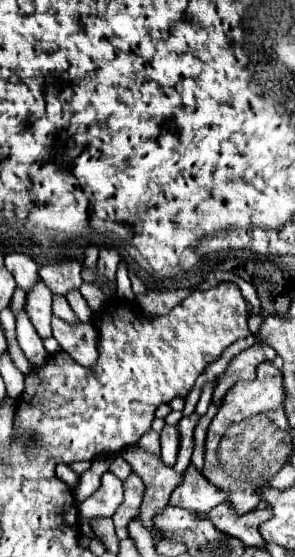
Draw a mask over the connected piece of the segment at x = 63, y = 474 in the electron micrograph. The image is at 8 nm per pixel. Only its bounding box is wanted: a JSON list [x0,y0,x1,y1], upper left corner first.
[56,464,80,486]

